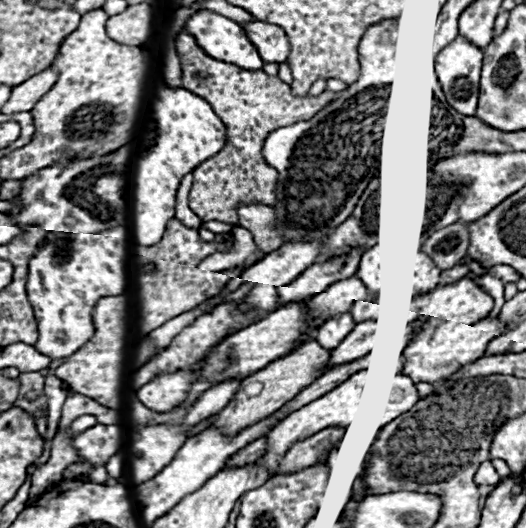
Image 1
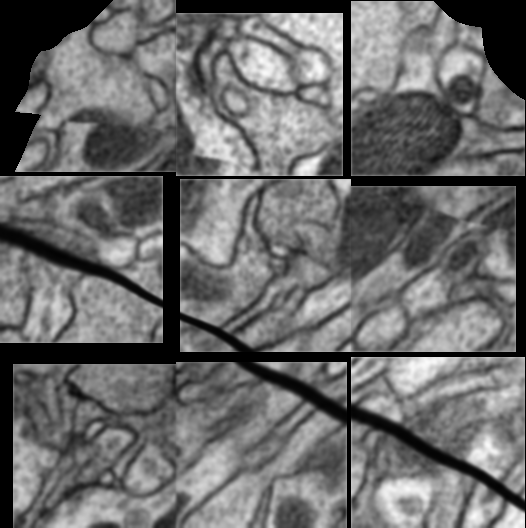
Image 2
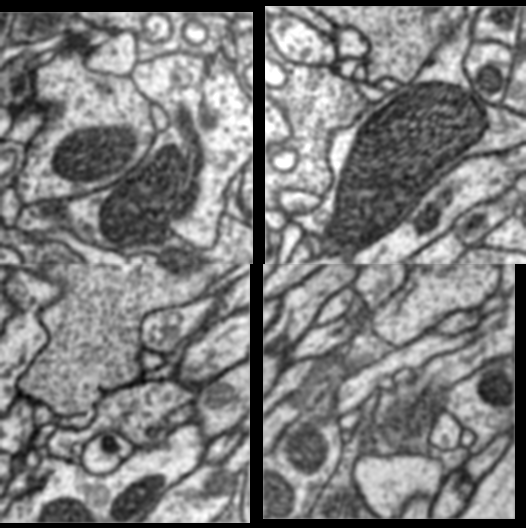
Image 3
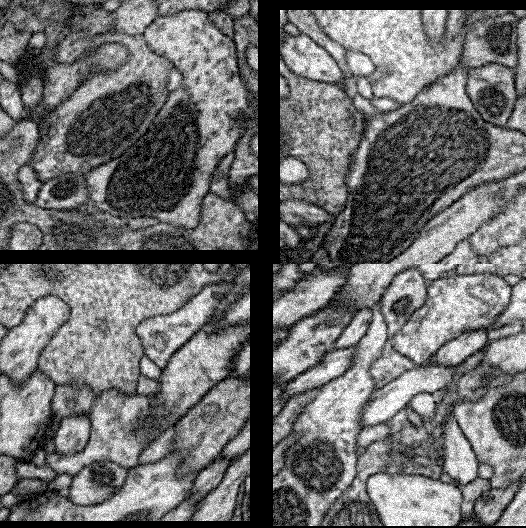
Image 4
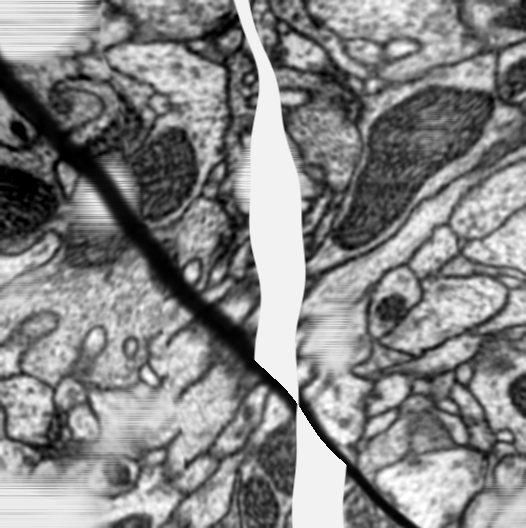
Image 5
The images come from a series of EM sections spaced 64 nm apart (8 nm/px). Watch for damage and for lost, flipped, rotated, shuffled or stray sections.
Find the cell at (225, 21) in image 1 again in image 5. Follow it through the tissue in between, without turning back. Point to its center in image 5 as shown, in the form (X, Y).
(295, 51)

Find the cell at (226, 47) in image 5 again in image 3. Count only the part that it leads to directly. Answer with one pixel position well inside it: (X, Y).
(241, 26)

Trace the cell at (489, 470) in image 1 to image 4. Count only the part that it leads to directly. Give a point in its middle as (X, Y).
(462, 463)

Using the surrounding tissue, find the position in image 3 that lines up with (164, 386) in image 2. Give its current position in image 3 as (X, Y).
(124, 364)

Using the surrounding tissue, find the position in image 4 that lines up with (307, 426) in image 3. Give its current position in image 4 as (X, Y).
(321, 444)

